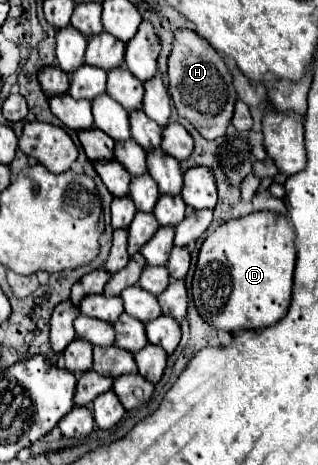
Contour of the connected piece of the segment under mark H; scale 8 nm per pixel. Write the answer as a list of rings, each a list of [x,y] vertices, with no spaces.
[[[188,28],[176,32],[168,58],[168,80],[174,106],[182,118],[186,118],[206,140],[216,140],[226,134],[236,102],[232,76],[224,58],[204,38]]]

